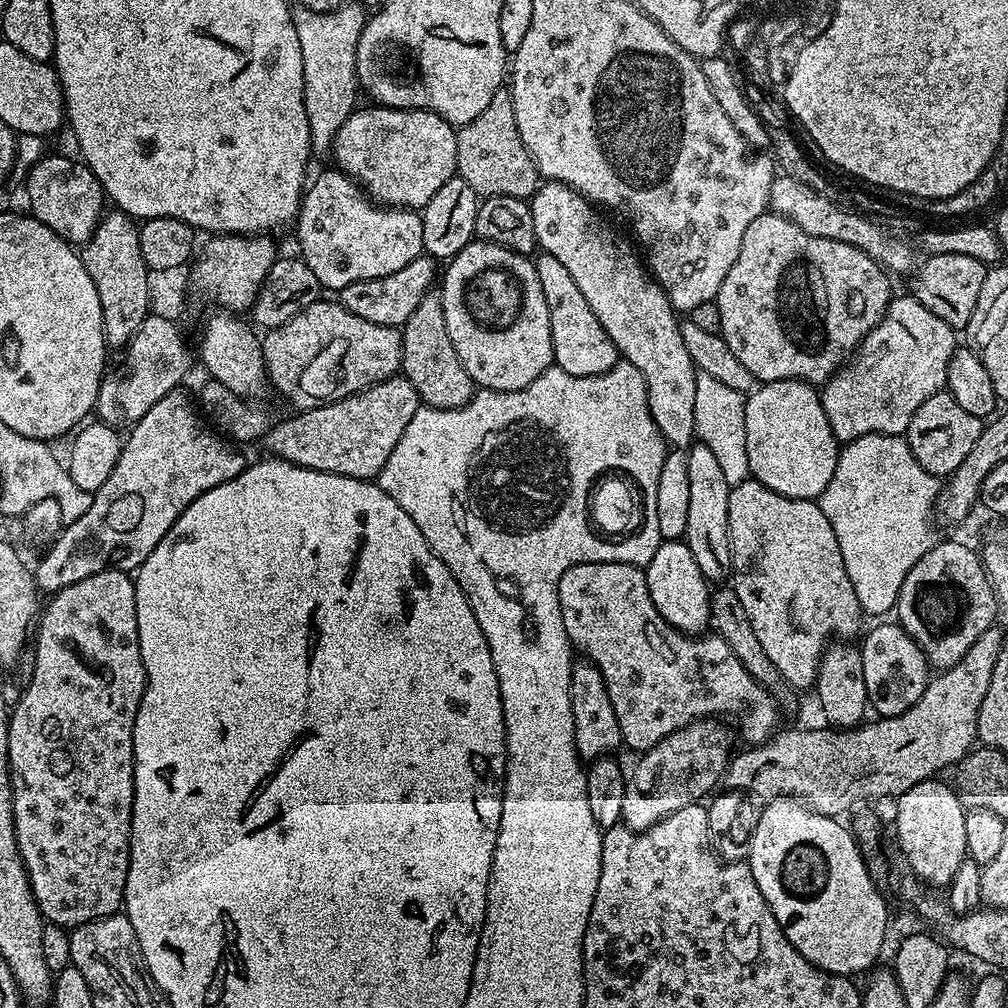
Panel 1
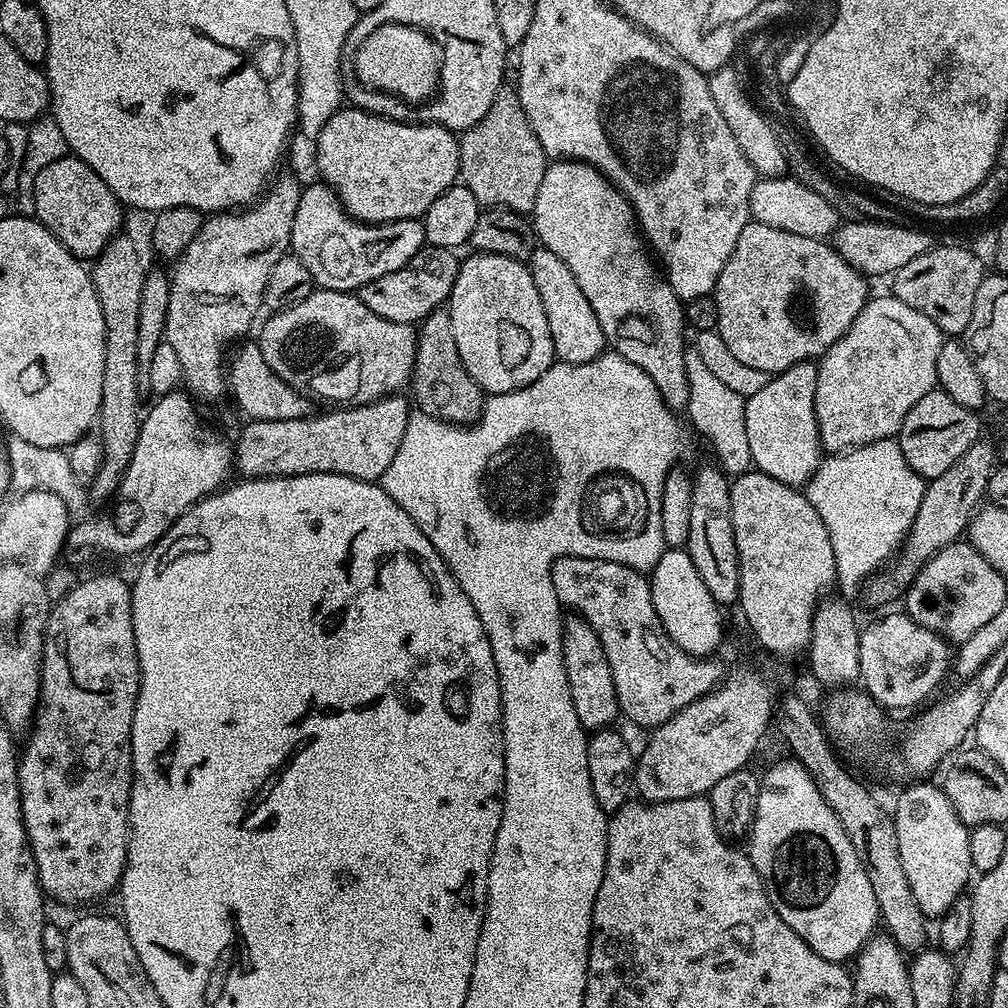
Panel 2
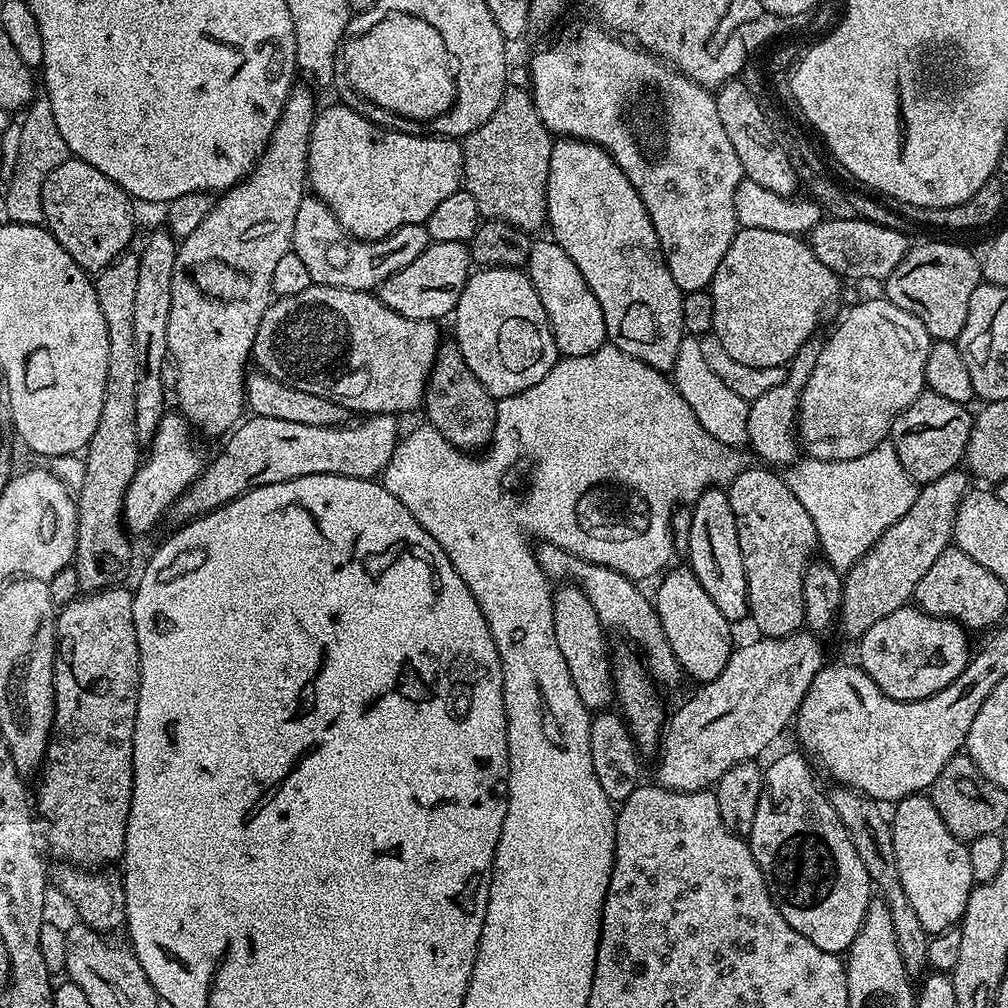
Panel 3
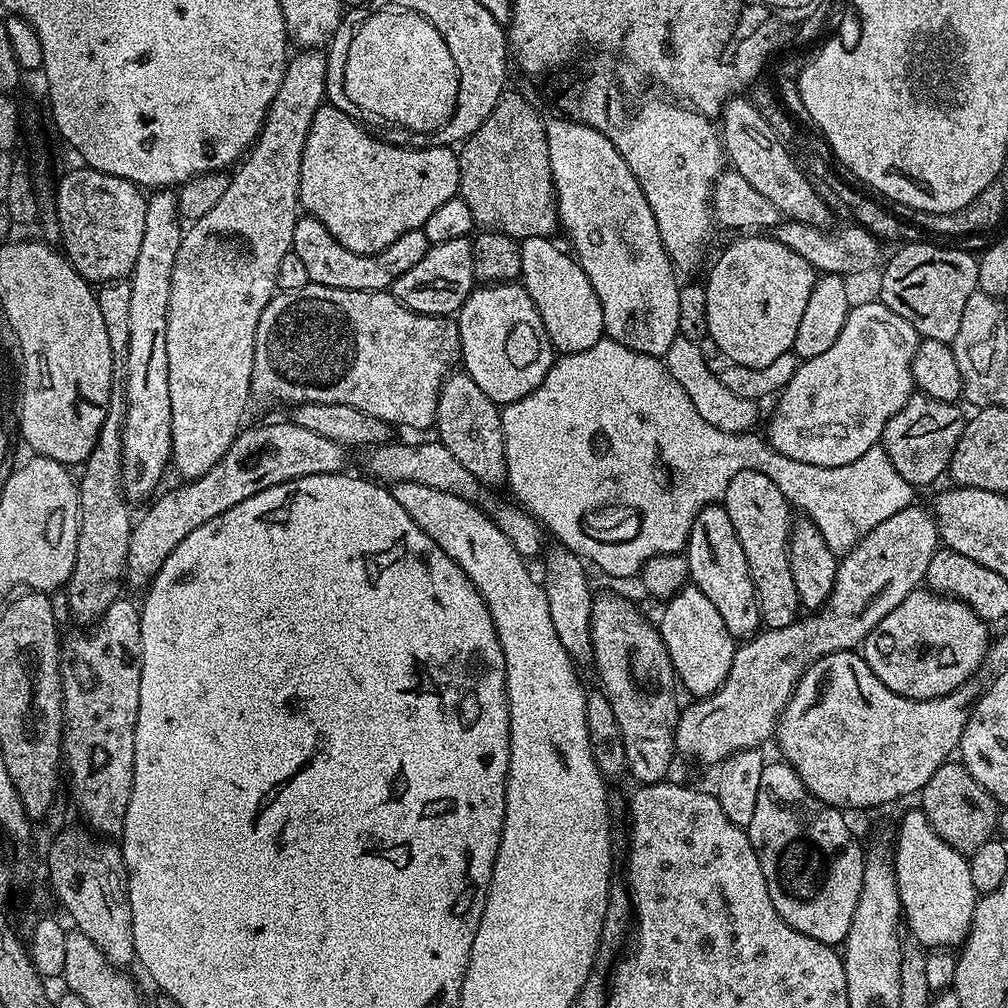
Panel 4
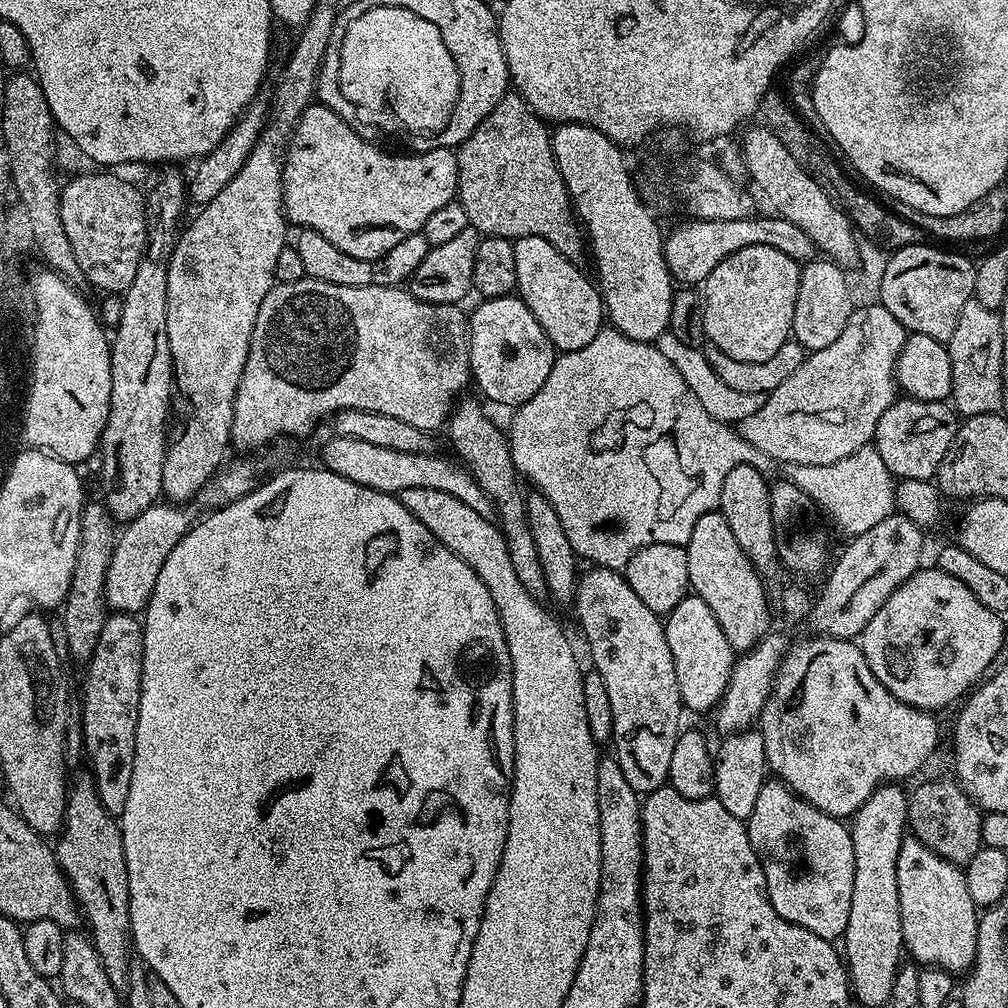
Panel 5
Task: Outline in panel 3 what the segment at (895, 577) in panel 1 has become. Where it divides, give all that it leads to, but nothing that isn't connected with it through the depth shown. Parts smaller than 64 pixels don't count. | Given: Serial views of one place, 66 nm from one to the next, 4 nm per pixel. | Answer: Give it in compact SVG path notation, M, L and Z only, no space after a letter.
M890 442L880 444L870 450L870 454L862 454L862 458L800 458L783 473L783 477L794 498L802 502L806 514L810 514L814 522L822 552L824 548L823 559L841 574L848 573L870 551L874 542L878 542L878 538L882 538L882 534L914 506L918 491L916 481L902 470L902 462L898 462L898 454Z

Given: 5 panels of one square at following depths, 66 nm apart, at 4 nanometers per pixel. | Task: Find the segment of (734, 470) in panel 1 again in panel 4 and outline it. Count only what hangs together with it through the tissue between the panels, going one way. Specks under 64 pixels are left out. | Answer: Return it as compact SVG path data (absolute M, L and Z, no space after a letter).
M678 335L670 342L670 350L662 357L670 374L690 394L690 402L698 409L698 414L710 422L710 426L718 426L718 430L727 432L744 432L747 420L756 416L757 401L750 398L738 398L727 386L722 386L719 375L710 370L706 358L702 358L702 350L697 341Z

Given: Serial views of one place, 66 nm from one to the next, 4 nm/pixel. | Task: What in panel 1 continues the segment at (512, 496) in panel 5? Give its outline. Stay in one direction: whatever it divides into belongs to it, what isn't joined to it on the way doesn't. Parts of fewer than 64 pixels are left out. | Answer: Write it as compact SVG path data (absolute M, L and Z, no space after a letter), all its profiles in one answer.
M439 291L428 292L422 298L422 302L418 302L418 310L414 310L414 314L410 314L410 318L402 325L400 341L402 342L400 359L402 374L412 383L414 390L418 390L421 405L430 408L461 408L470 402L474 385L466 366L462 366L462 358L458 358L458 350L454 350L454 342L450 342L450 333L446 330L446 314L442 310Z

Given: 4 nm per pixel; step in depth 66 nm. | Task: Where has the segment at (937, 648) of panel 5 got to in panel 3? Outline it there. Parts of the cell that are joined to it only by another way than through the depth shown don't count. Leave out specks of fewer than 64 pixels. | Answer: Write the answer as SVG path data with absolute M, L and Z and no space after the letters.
M905 606L894 610L894 614L886 614L882 622L874 622L874 626L870 626L870 630L866 630L866 634L860 637L858 663L890 698L921 700L950 686L964 673L970 659L967 635L969 636L969 633L964 625L957 624L955 620L941 620L940 617L926 614L915 606Z

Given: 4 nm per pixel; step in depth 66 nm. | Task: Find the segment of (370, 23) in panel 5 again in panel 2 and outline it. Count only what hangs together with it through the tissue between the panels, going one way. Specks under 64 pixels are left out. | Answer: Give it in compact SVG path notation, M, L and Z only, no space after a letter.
M389 22L374 29L361 42L356 52L354 76L368 88L376 88L416 106L435 97L440 87L441 59L439 44L427 32L410 24Z

